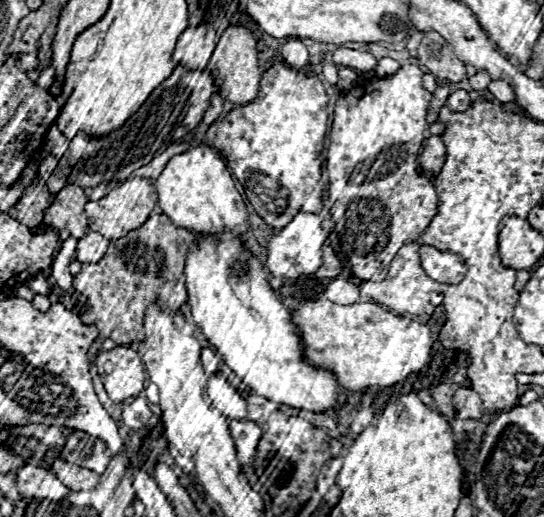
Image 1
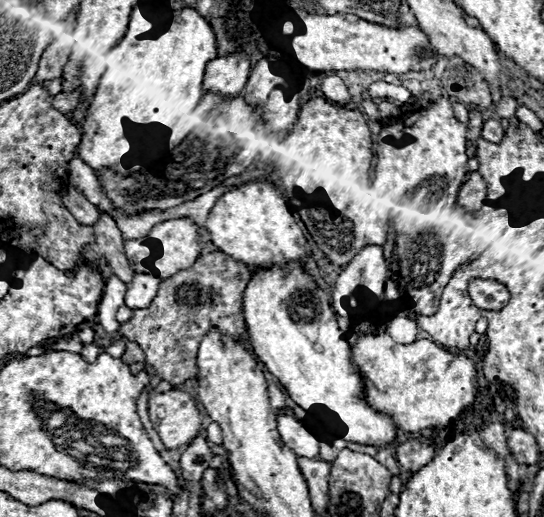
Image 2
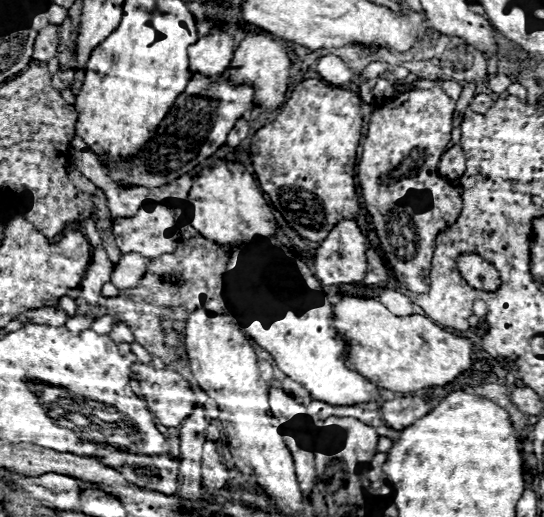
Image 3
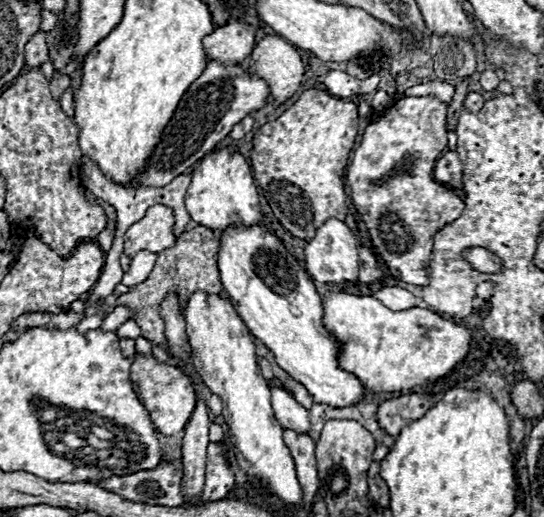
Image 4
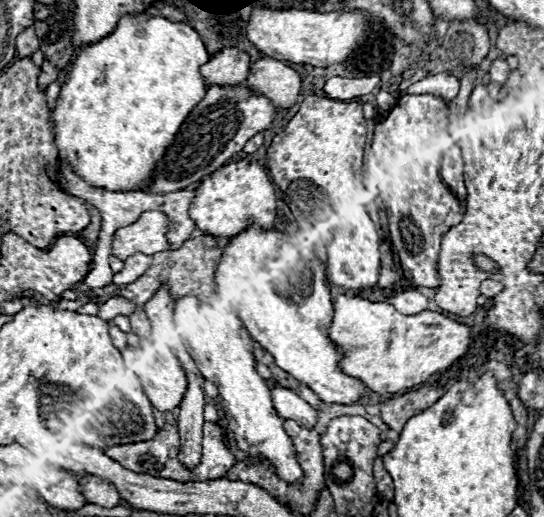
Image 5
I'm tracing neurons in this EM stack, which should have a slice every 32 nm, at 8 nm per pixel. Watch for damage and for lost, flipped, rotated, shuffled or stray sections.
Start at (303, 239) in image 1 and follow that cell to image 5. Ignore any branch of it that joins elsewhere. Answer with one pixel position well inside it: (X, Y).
(356, 257)

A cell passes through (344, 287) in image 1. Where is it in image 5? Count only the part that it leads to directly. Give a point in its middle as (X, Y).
(411, 303)

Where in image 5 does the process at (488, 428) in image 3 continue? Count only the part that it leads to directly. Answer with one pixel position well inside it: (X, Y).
(454, 475)

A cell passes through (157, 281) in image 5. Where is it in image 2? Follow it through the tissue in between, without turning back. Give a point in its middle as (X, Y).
(170, 332)

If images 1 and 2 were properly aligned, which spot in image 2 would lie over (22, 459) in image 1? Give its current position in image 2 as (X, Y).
(79, 513)

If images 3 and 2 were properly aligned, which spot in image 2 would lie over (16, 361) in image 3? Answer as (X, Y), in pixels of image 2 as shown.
(30, 384)

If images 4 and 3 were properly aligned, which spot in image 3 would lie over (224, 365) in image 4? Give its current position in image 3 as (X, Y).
(222, 373)

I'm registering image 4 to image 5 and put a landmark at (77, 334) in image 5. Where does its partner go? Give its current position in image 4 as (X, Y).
(80, 350)

